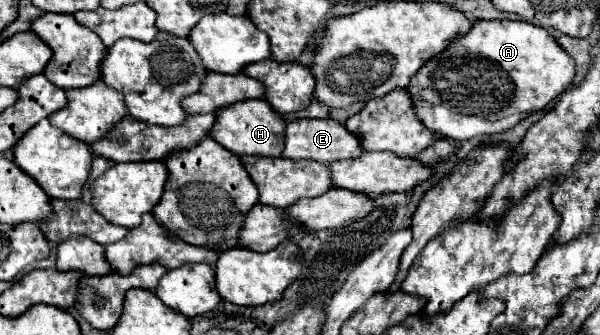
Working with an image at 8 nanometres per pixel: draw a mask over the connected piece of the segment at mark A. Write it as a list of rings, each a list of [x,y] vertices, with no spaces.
[[[510,19],[476,21],[470,33],[456,37],[456,41],[452,41],[452,45],[448,45],[444,53],[432,57],[424,65],[424,69],[420,69],[412,77],[408,91],[412,95],[412,101],[416,103],[416,115],[430,131],[440,137],[464,141],[480,135],[504,133],[528,115],[544,111],[562,91],[572,85],[574,75],[574,59],[542,27]]]

